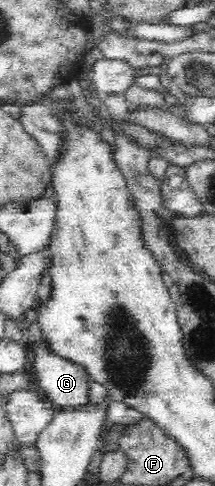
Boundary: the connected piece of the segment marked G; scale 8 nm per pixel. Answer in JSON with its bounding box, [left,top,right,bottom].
[34,333,90,408]

